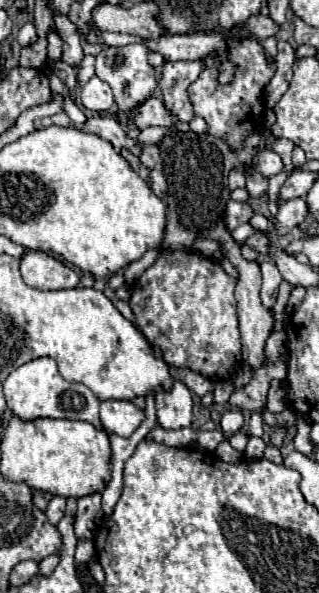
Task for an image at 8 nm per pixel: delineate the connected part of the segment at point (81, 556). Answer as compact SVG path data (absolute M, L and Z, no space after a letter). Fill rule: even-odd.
M79 540L77 542L76 550L75 550L75 563L76 564L84 564L89 563L91 558L95 553L95 548L92 540Z

